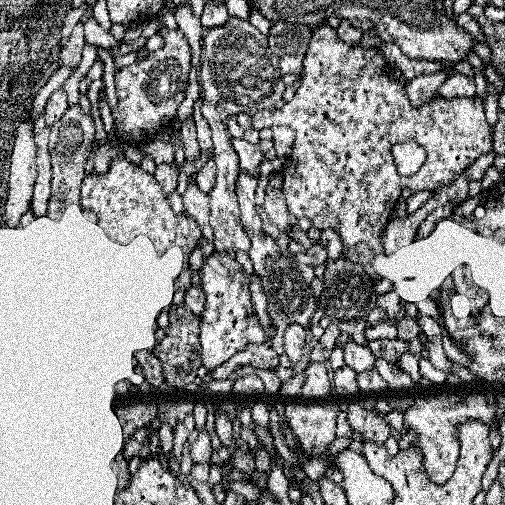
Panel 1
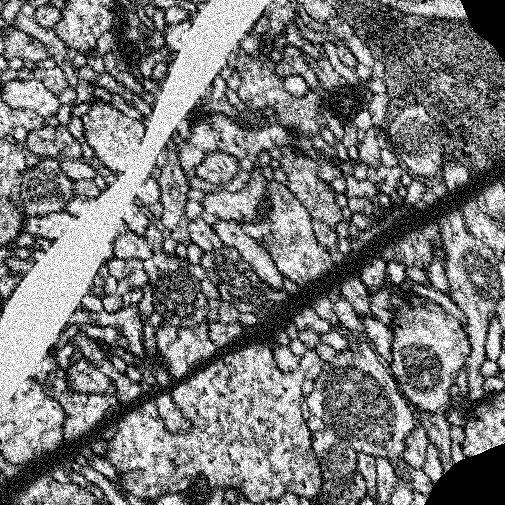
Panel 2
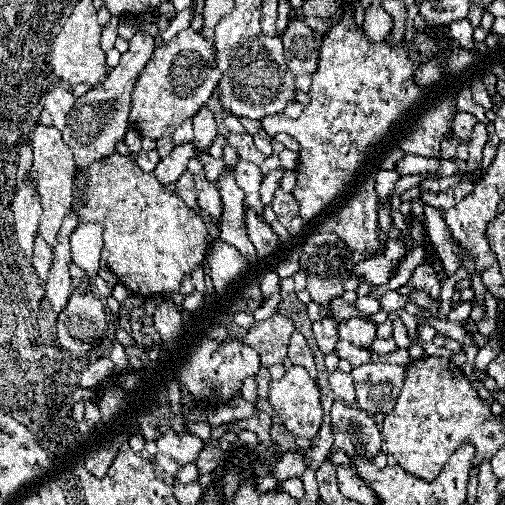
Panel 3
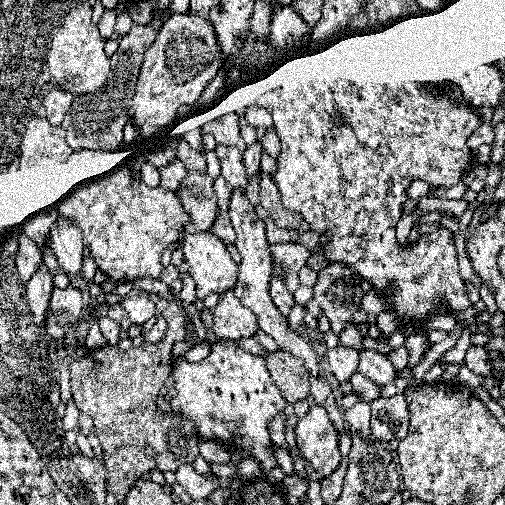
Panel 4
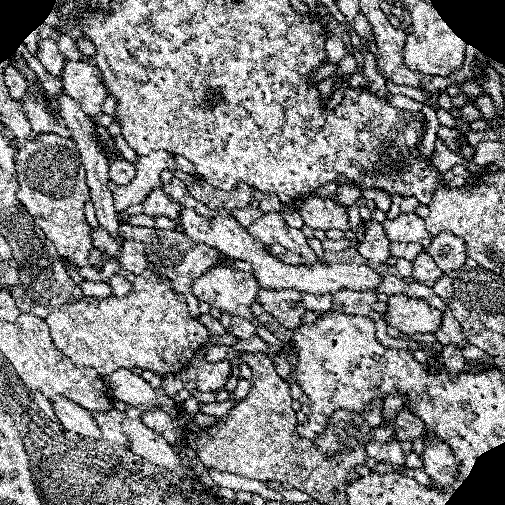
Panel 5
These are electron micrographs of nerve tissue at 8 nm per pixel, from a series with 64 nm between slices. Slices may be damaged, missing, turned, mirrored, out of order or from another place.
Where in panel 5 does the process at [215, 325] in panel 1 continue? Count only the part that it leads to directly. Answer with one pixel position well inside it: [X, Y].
[231, 290]

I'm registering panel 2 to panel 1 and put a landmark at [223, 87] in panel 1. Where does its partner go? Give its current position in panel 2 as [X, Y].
[362, 375]

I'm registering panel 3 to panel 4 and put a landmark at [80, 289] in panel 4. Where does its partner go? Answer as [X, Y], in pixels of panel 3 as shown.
[100, 302]

